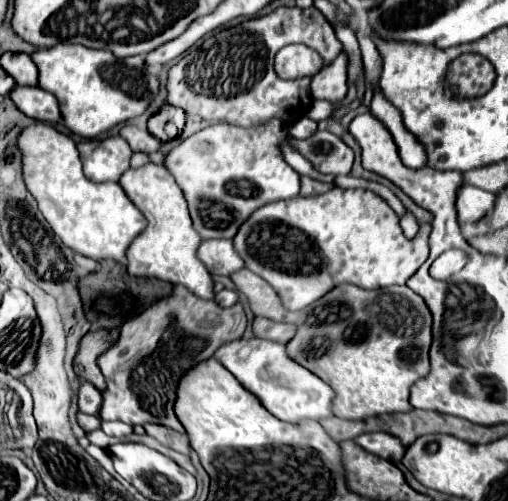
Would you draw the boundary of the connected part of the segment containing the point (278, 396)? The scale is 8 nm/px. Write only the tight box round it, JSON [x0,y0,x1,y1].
[217,338,333,424]

